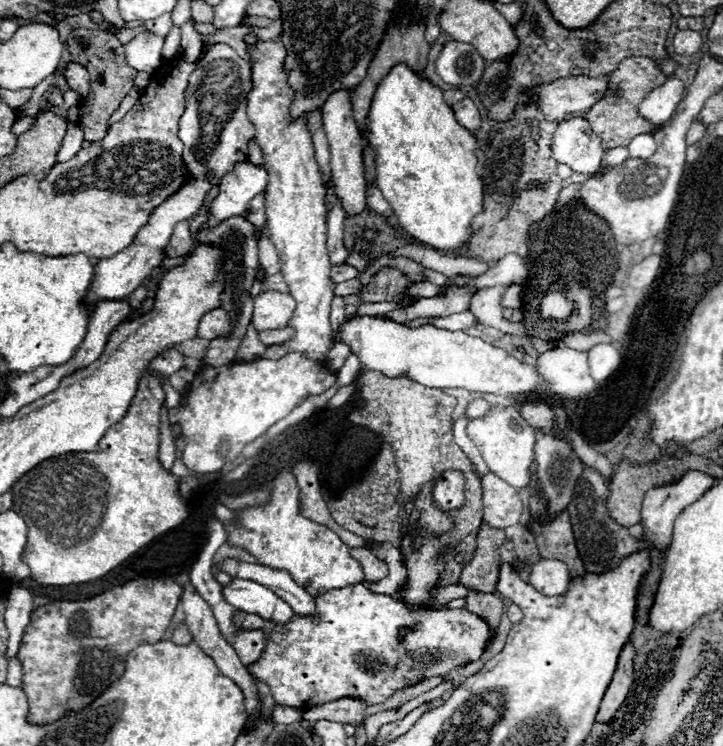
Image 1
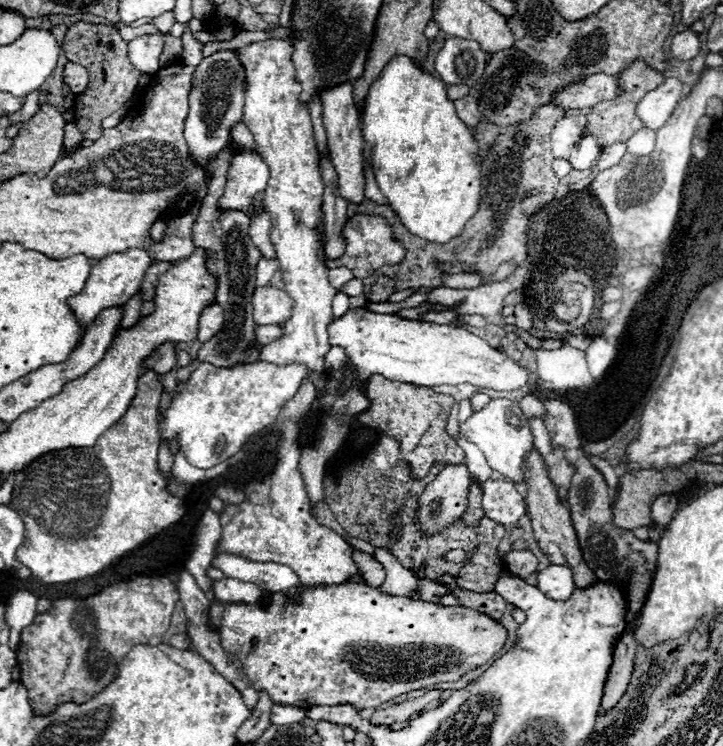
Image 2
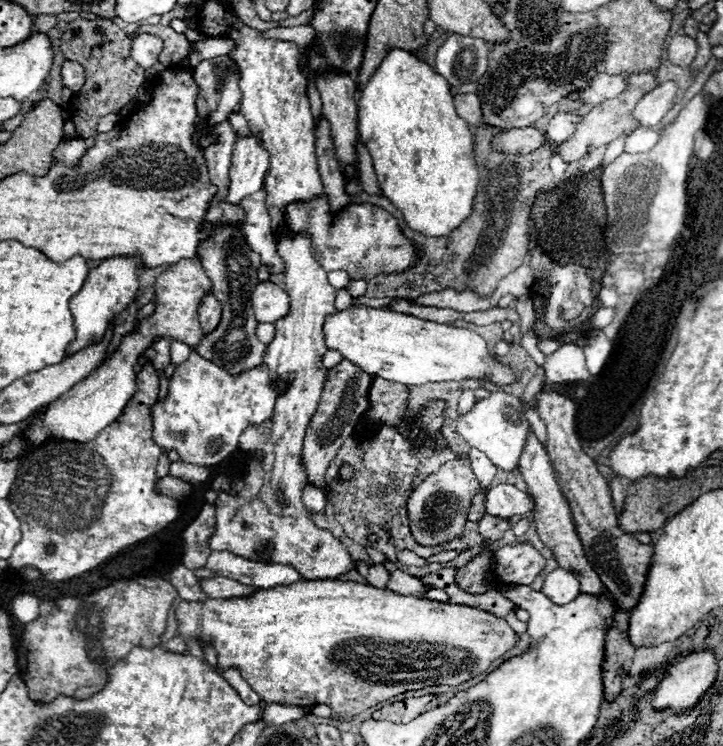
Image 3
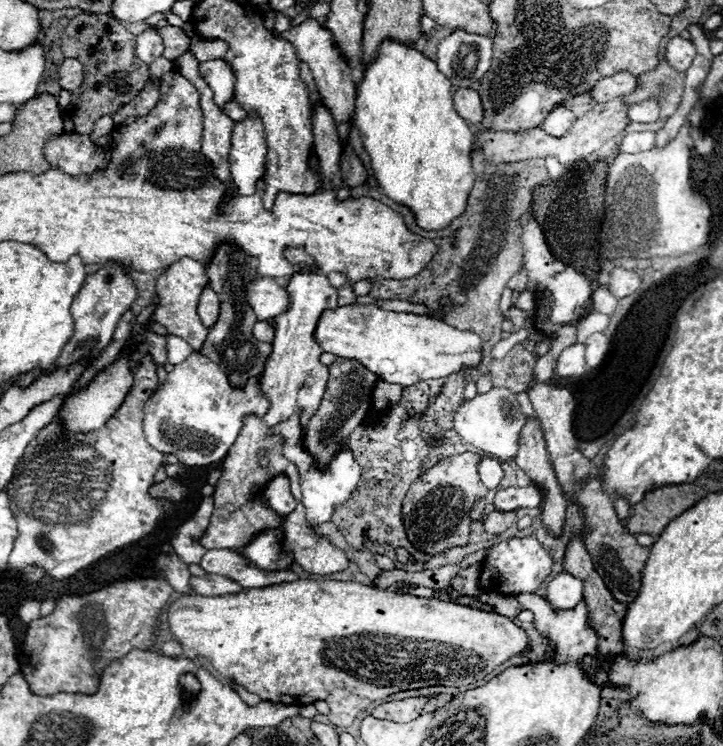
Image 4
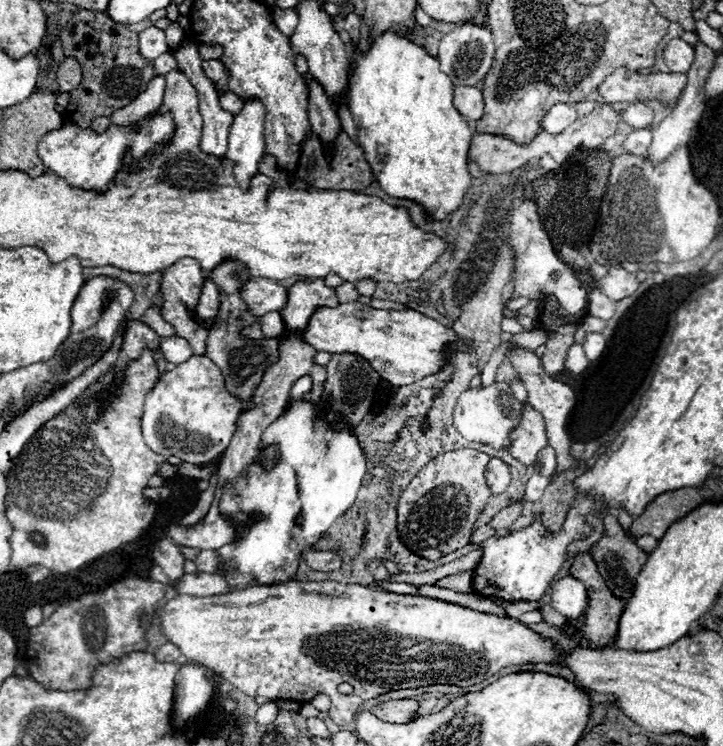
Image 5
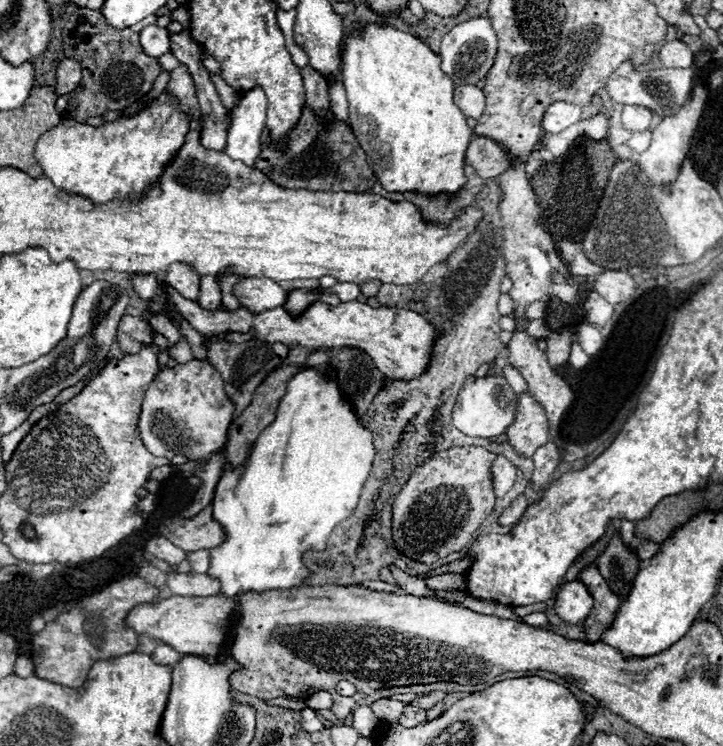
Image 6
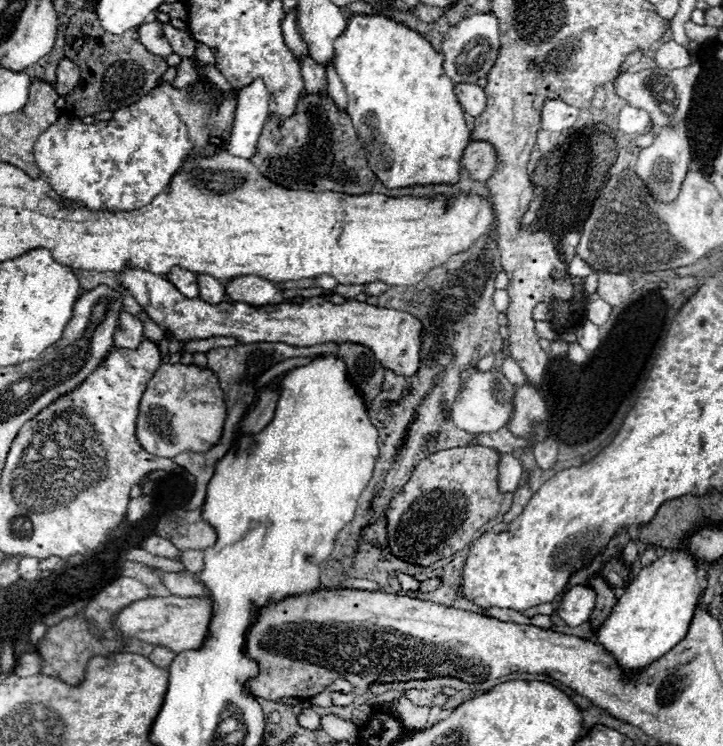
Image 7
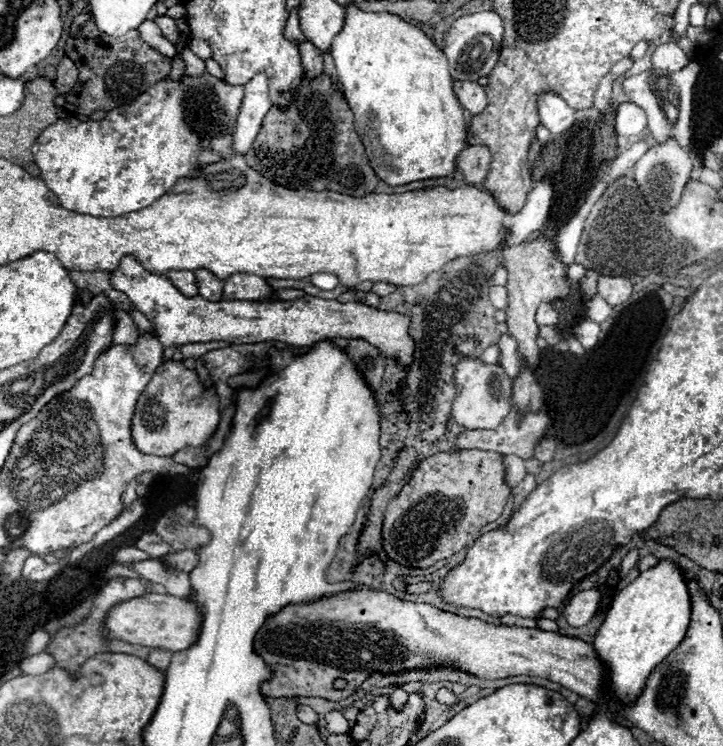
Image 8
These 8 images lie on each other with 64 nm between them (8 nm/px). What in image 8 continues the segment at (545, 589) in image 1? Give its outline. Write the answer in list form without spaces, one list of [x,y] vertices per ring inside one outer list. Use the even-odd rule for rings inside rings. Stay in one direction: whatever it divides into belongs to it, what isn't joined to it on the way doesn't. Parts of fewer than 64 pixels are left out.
[[[584,590],[584,592],[572,594],[568,604],[564,606],[564,614],[566,614],[568,624],[574,628],[588,624],[600,608],[600,598],[602,596],[598,590]]]

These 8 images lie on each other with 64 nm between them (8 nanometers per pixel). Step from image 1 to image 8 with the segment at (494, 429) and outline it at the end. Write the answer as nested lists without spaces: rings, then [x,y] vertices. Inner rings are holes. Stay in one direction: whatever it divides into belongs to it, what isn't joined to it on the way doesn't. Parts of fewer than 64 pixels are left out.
[[[464,356],[454,368],[456,380],[456,398],[452,404],[452,418],[458,426],[468,430],[492,430],[506,418],[510,412],[510,398],[512,398],[512,380],[506,376],[500,364],[484,364],[480,358]]]

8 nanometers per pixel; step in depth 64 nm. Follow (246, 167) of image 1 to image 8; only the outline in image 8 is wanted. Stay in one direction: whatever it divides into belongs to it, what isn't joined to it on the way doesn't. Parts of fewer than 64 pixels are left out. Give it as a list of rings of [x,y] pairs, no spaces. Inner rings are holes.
[[[256,74],[248,84],[244,84],[244,98],[238,114],[238,130],[234,132],[234,150],[244,154],[254,142],[266,112],[272,108],[268,96],[268,76]]]

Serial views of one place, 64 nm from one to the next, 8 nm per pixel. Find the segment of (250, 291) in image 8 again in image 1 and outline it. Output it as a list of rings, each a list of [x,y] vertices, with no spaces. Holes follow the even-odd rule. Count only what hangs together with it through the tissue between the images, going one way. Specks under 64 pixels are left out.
[[[266,290],[254,298],[254,314],[252,324],[256,330],[272,330],[284,328],[292,318],[296,302],[290,294]]]

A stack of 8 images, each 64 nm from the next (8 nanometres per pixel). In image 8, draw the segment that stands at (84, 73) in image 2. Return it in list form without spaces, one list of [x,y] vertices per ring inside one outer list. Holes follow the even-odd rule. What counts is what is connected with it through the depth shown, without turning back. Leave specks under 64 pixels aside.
[[[62,58],[60,64],[58,64],[58,72],[56,72],[56,78],[54,78],[54,86],[60,94],[66,94],[72,90],[72,86],[76,84],[78,80],[78,68],[74,66],[74,62],[70,62],[70,58]]]

